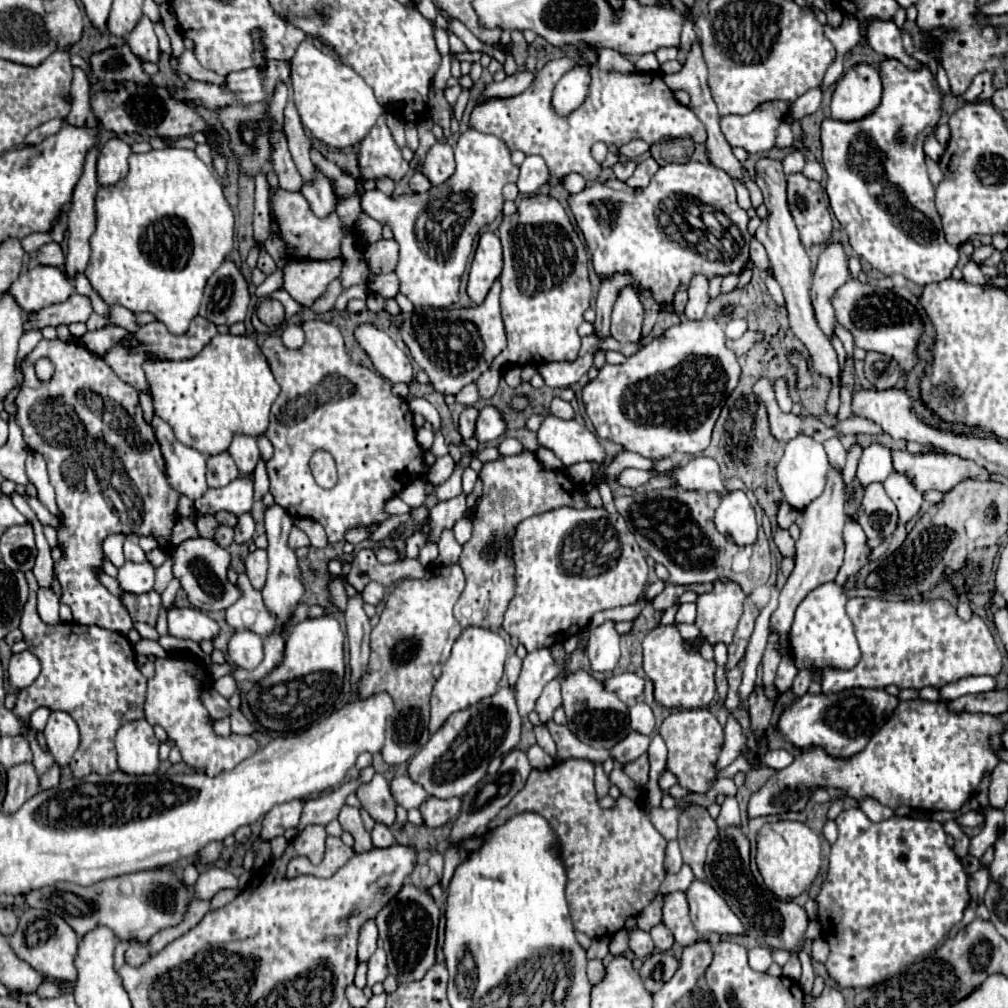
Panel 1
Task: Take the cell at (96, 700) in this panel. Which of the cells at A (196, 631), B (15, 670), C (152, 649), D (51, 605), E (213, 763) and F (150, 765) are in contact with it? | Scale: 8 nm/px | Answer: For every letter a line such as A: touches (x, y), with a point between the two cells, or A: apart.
A: apart
B: touches (39, 672)
C: touches (133, 649)
D: touches (39, 614)
E: touches (144, 699)
F: touches (114, 739)

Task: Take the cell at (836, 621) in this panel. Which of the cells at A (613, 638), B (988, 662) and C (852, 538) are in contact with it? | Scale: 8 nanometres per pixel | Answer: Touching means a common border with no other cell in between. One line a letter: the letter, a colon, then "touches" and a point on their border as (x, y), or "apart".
A: apart
B: touches (854, 638)
C: touches (839, 585)

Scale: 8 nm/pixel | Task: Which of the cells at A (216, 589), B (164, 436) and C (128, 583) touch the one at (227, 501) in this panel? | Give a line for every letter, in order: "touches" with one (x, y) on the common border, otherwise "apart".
A: apart
B: touches (202, 495)
C: apart

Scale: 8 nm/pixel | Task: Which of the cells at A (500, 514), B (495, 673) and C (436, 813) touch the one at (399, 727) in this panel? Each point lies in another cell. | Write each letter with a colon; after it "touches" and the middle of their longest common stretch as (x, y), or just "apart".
A: touches (459, 597)
B: touches (430, 708)
C: apart

